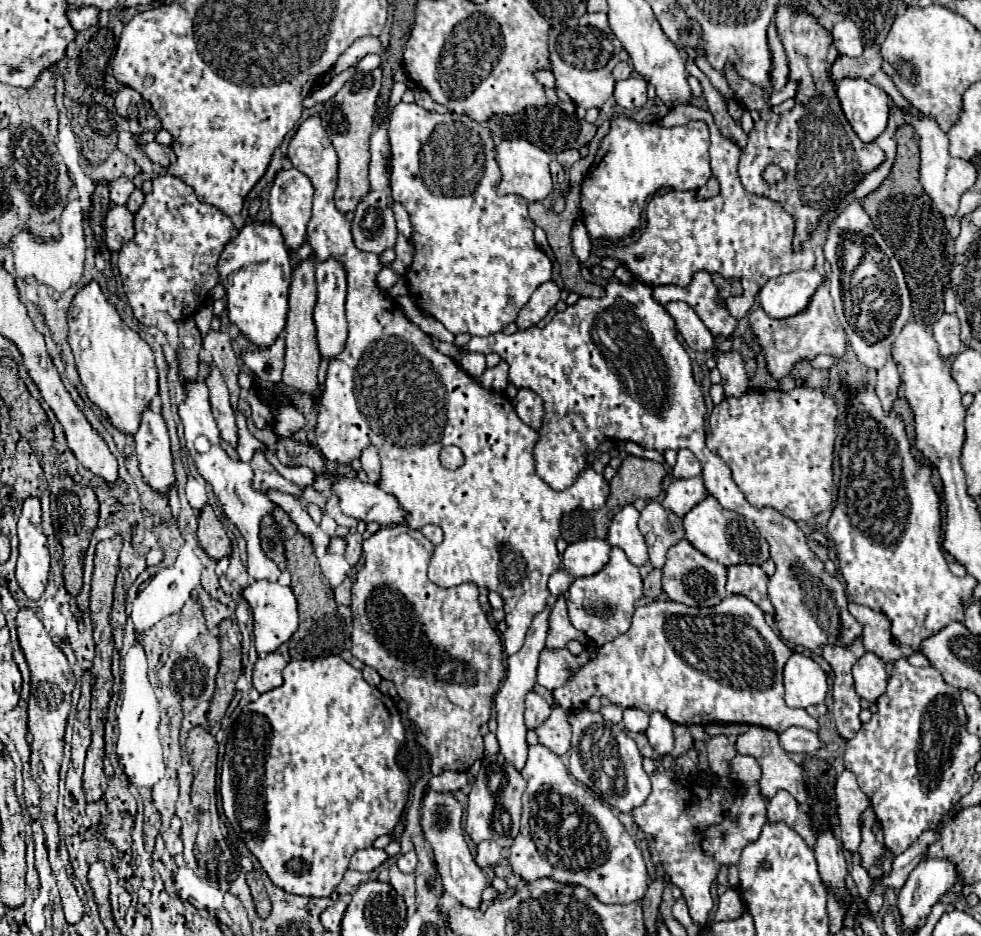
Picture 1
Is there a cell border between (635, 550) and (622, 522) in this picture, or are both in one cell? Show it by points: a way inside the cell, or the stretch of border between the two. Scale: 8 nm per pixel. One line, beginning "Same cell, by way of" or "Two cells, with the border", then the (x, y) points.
Same cell, by way of (627, 536)

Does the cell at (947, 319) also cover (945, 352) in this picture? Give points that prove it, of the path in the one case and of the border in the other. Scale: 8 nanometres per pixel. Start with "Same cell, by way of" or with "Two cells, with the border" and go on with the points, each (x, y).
Same cell, by way of (942, 339)

